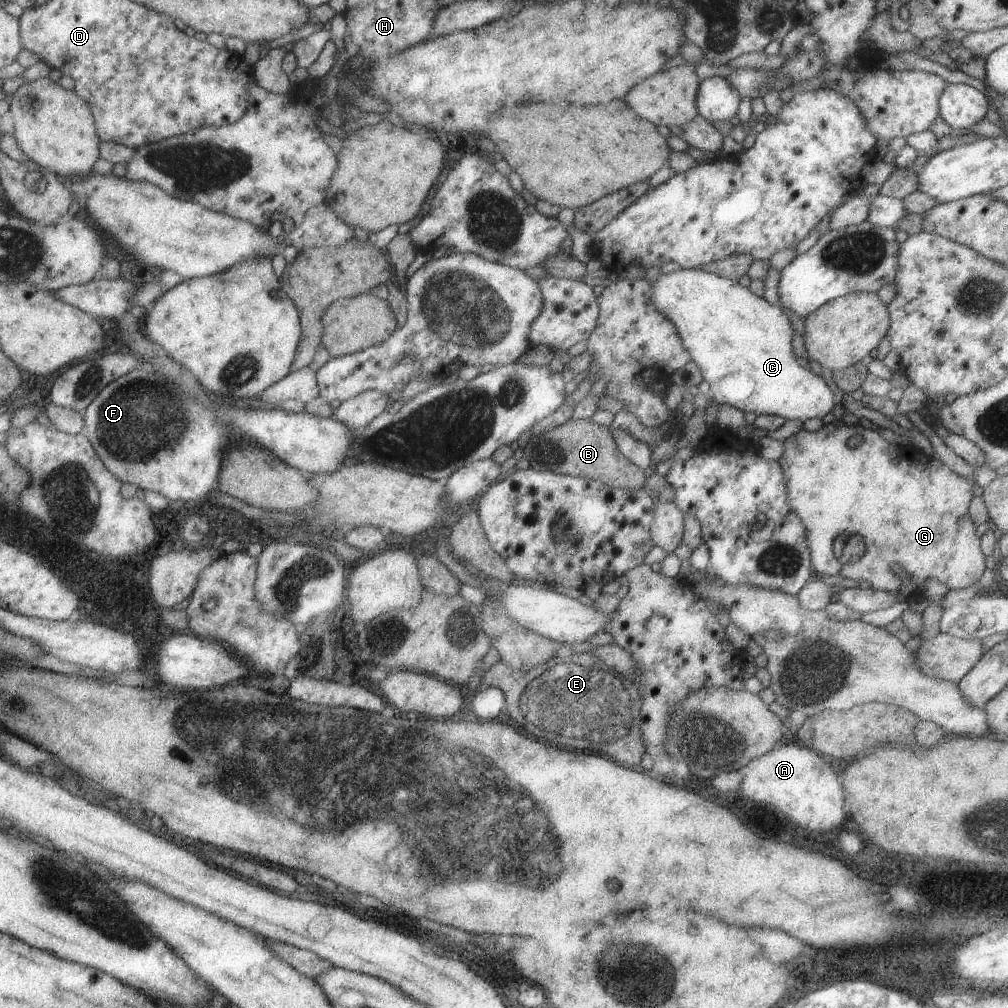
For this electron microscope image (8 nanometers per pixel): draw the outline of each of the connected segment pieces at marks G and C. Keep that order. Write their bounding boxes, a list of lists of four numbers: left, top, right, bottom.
[[778,422,985,592],[649,269,835,421]]

